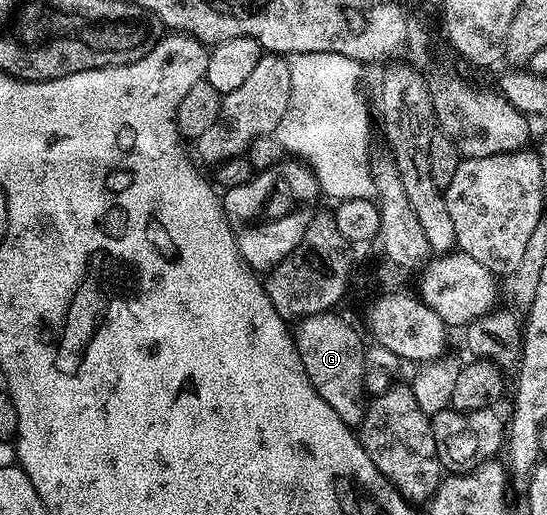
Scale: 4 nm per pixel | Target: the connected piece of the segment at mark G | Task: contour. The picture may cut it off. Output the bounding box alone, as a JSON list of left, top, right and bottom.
[295,311,366,427]

